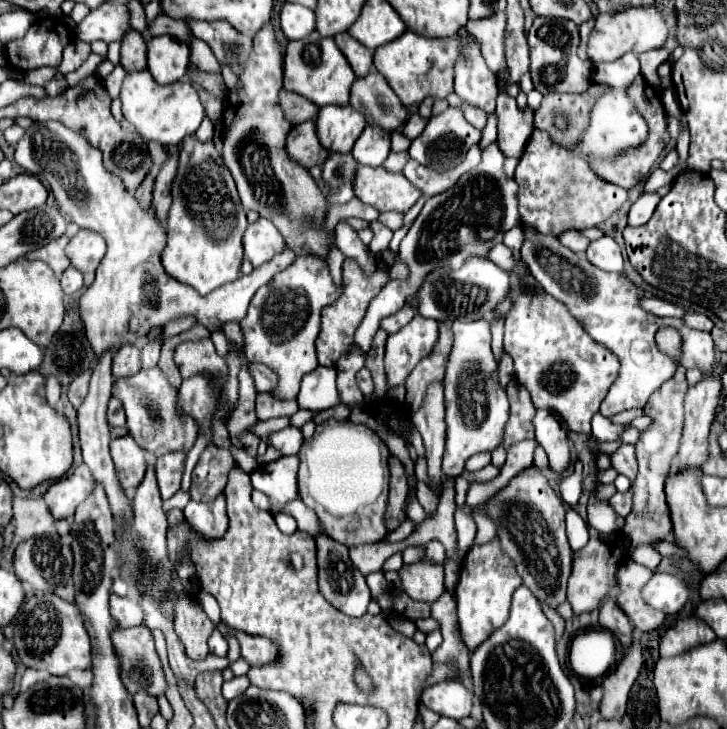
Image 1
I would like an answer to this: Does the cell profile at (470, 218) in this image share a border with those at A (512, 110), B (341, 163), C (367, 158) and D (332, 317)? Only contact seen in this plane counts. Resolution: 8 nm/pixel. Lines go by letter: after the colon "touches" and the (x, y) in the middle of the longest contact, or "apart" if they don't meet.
A: touches (500, 150)
B: apart
C: apart
D: touches (367, 310)

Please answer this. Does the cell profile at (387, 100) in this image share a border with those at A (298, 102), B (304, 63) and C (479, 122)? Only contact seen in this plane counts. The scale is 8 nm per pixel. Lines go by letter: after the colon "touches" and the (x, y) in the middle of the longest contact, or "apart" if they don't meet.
A: apart
B: touches (350, 90)
C: apart

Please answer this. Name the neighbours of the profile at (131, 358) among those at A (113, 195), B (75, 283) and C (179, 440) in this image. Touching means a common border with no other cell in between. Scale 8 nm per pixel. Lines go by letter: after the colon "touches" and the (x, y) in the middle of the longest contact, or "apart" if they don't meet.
A: touches (130, 343)
B: apart
C: touches (127, 376)

